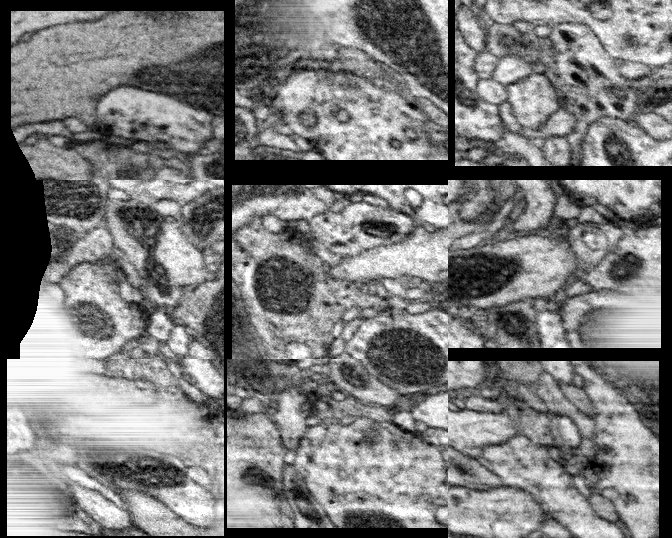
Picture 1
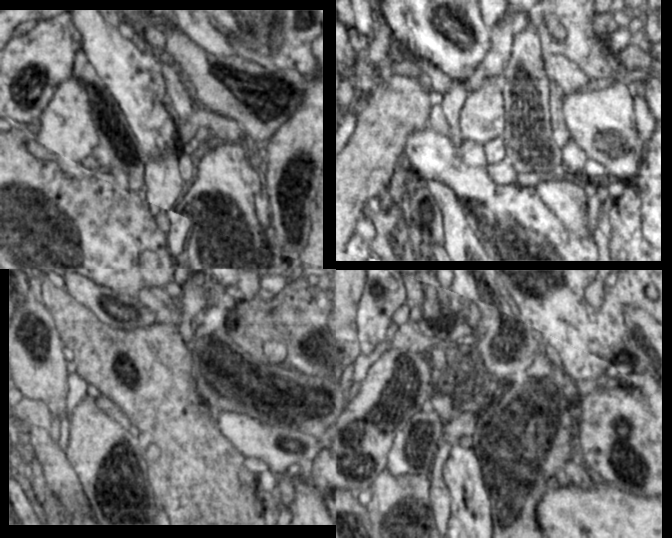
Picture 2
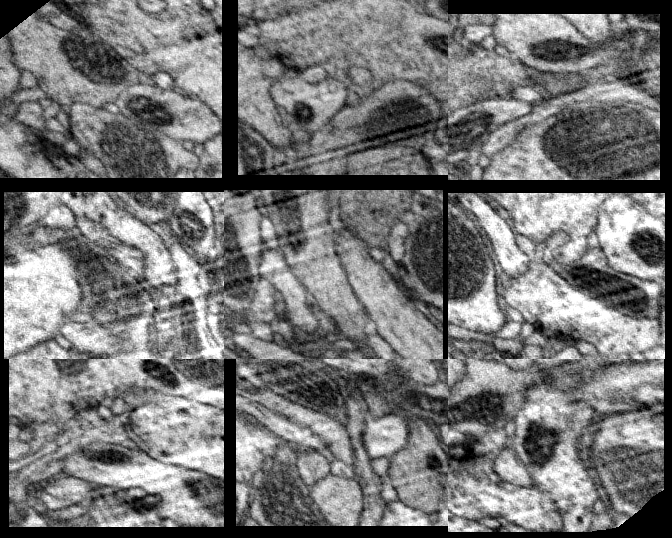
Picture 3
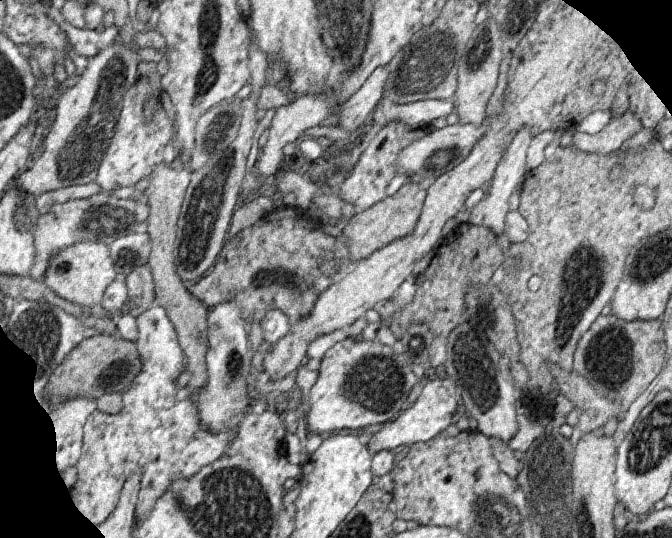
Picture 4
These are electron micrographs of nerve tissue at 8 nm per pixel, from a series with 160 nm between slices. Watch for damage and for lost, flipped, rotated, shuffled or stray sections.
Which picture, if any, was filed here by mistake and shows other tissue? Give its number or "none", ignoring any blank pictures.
none

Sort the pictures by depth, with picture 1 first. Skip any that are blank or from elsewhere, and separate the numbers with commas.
1, 2, 3, 4

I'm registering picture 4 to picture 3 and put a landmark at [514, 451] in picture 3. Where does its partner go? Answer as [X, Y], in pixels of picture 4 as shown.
[157, 463]

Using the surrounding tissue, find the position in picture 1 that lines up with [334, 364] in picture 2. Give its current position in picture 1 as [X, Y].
[272, 281]

